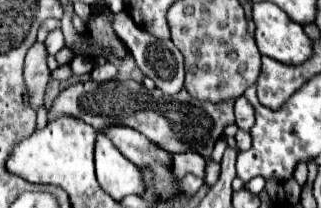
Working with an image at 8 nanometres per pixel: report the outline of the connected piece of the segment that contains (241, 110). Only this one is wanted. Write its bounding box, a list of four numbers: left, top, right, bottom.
[234,97,254,131]

